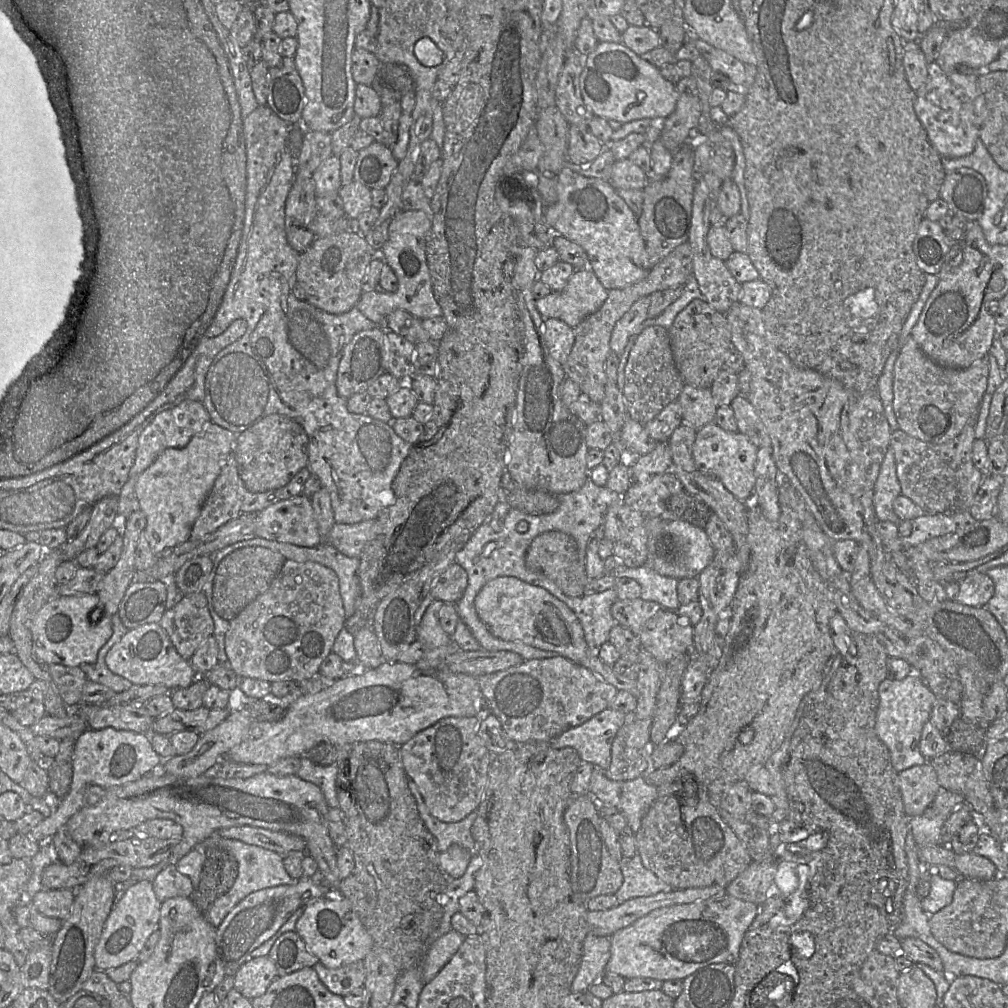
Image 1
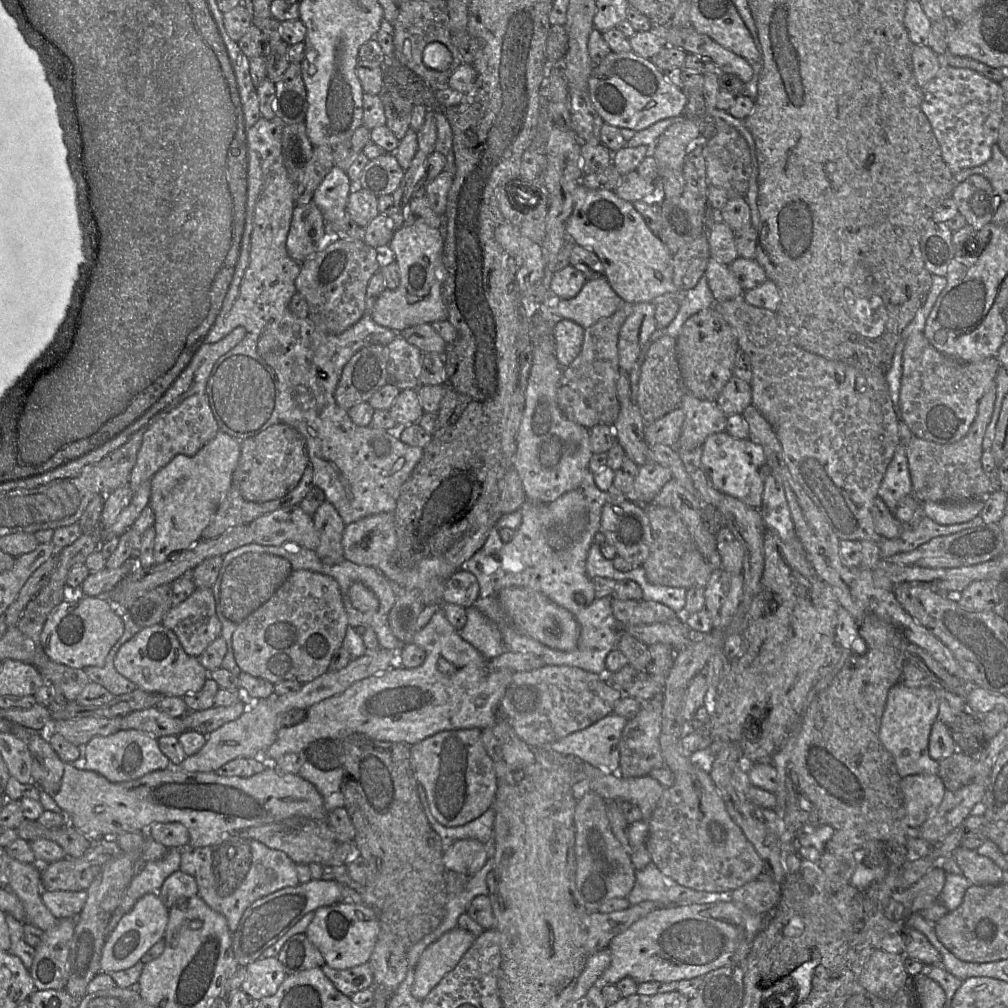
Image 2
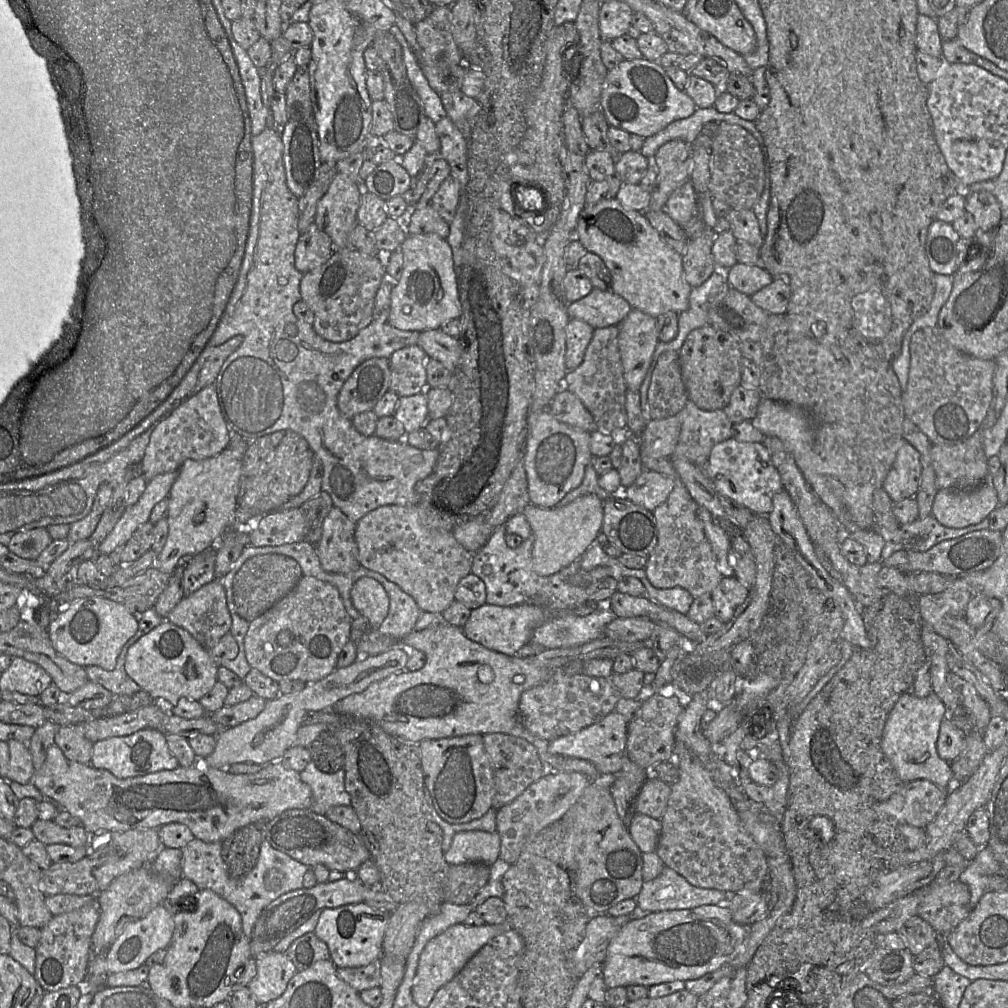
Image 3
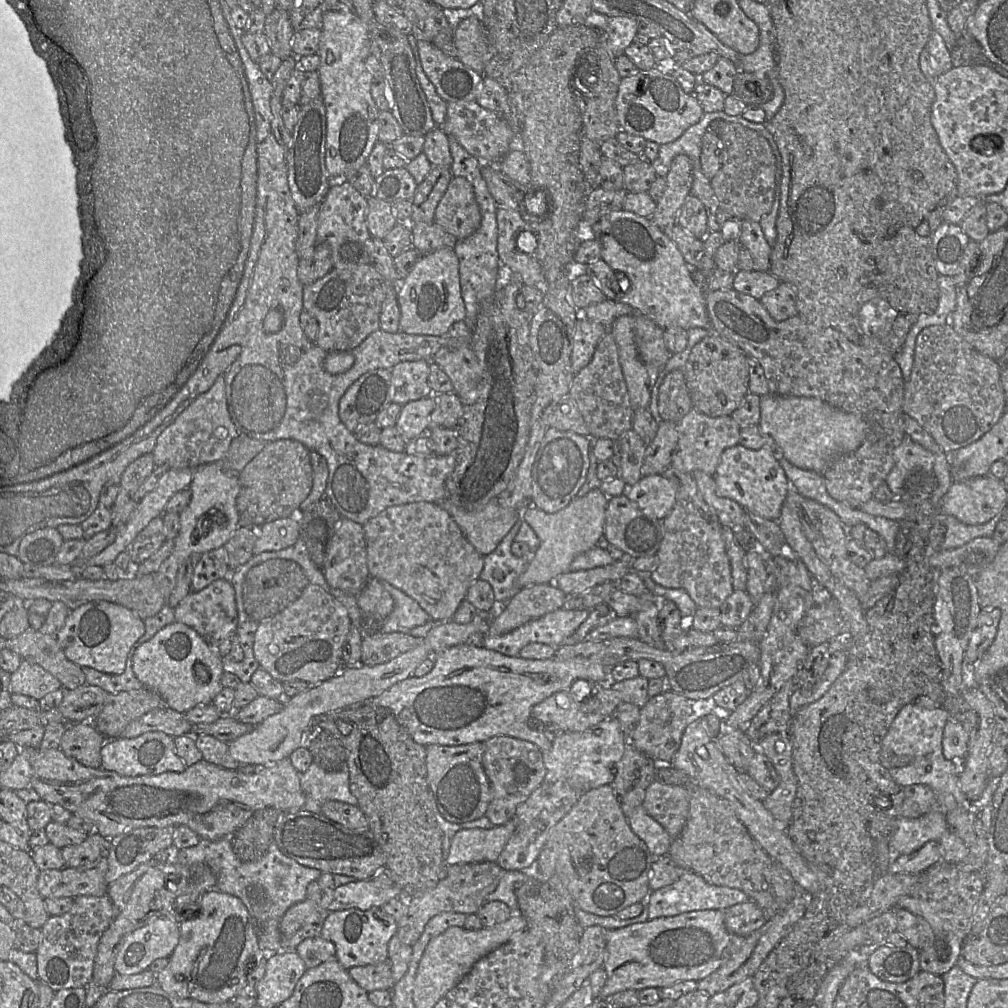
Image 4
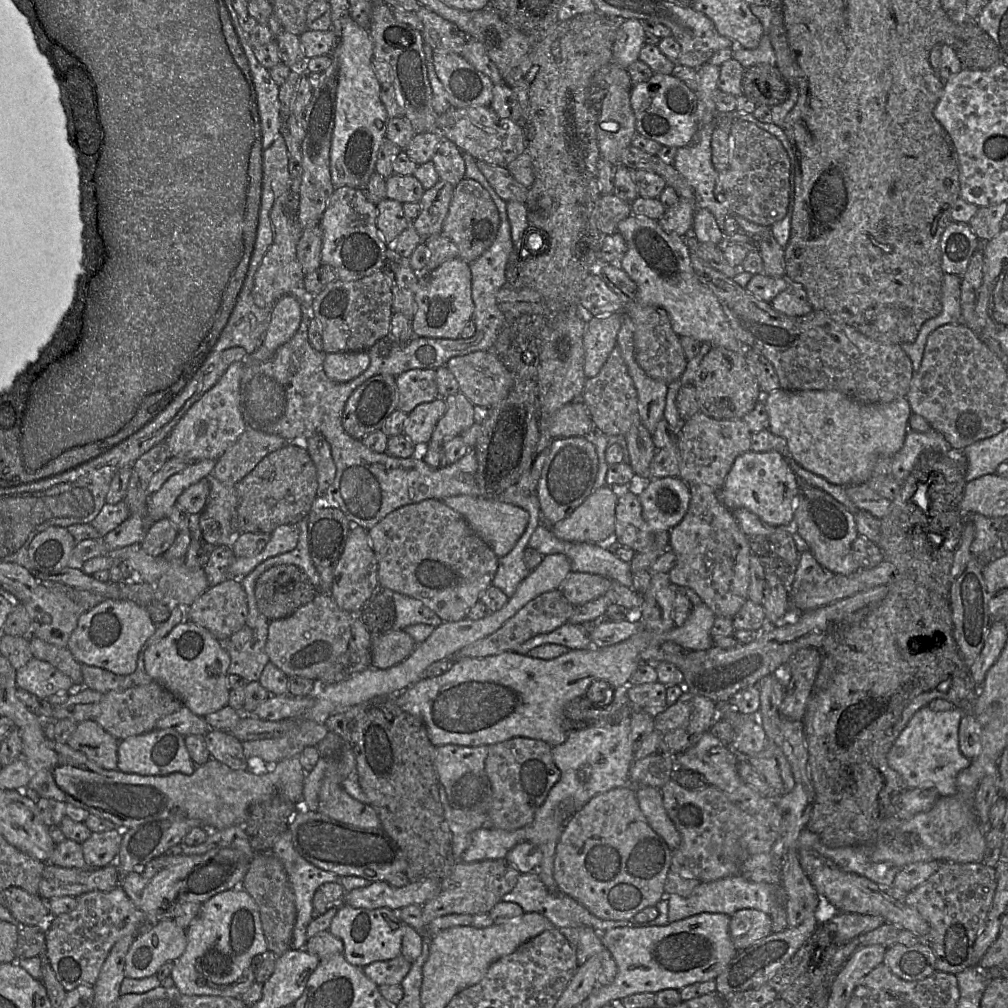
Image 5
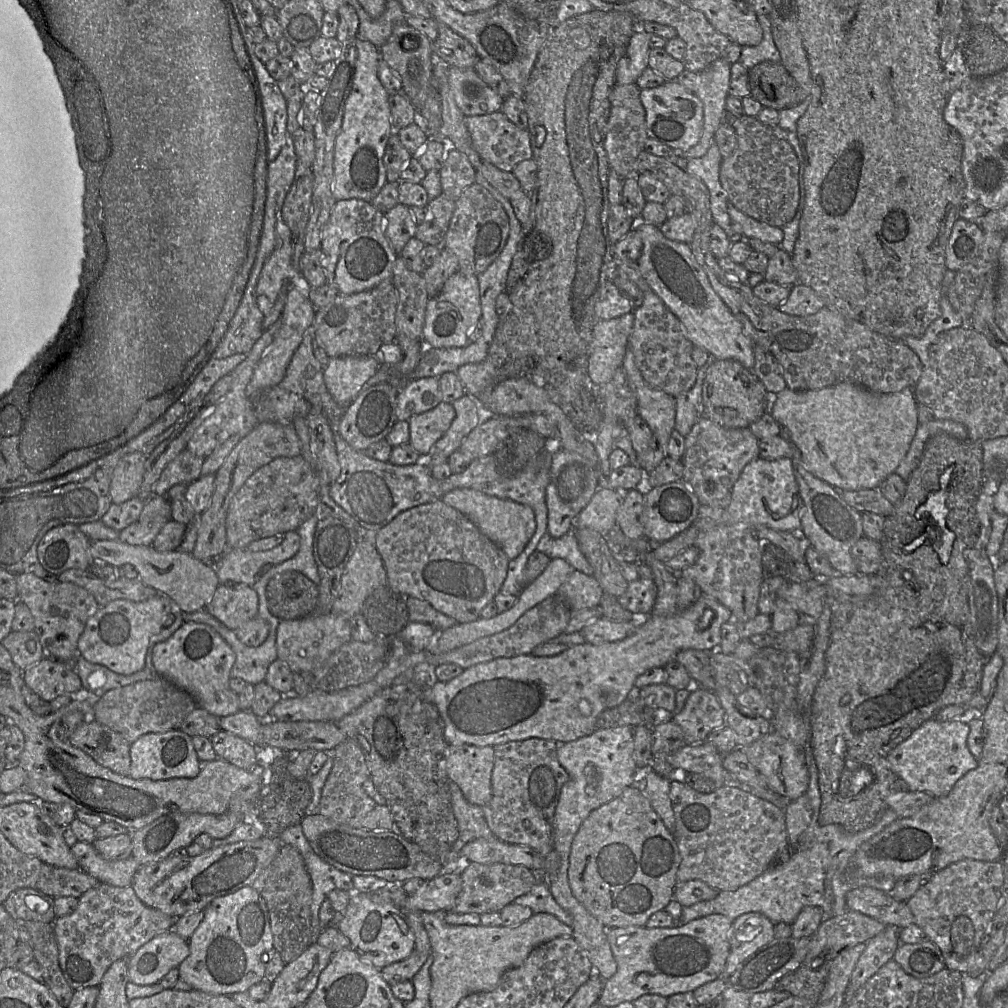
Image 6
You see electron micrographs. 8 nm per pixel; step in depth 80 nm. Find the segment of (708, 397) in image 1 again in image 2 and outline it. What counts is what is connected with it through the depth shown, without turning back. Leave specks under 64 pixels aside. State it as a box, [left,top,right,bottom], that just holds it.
[678,392,727,450]

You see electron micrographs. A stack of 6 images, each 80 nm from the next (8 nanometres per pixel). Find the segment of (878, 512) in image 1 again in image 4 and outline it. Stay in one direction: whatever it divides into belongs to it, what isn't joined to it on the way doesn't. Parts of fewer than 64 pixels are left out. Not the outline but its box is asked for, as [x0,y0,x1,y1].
[885,433,934,497]

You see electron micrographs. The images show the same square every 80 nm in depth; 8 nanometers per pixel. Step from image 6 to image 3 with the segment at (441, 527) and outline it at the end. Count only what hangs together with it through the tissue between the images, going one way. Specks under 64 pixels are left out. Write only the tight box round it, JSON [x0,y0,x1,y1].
[355,505,474,615]

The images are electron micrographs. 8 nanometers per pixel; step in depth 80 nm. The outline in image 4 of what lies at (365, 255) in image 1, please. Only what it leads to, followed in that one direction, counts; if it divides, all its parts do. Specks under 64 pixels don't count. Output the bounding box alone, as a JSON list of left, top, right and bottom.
[303,265,390,352]

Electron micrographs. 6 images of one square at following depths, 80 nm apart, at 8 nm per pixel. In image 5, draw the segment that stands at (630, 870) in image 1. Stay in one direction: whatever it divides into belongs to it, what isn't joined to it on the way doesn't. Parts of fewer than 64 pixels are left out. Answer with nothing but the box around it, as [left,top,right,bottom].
[640,877,783,926]

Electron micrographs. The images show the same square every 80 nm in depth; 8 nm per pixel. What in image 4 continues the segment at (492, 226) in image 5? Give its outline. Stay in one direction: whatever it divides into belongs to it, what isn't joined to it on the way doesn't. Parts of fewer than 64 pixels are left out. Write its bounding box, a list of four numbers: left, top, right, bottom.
[435,177,481,241]

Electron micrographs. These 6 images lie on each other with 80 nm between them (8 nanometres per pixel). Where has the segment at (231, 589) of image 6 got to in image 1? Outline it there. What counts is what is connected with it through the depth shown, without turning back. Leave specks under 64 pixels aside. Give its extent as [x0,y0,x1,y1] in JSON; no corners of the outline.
[159,591,214,660]

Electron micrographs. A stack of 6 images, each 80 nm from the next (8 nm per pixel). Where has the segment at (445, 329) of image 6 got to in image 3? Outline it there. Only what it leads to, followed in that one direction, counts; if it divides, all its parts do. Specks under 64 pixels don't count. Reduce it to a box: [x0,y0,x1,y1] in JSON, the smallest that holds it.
[387,233,461,332]

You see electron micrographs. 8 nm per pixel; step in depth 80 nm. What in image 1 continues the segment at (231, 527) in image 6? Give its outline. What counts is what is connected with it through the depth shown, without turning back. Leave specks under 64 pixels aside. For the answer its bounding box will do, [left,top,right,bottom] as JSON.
[233,414,308,492]

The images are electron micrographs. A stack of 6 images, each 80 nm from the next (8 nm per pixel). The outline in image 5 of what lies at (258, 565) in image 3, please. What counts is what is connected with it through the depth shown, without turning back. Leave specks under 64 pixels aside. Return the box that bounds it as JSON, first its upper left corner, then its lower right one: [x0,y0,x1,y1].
[254,565,318,620]

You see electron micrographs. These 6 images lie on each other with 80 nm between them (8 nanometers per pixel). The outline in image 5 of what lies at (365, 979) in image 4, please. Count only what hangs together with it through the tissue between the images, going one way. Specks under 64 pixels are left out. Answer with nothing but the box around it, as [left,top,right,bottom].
[362,956,412,986]

